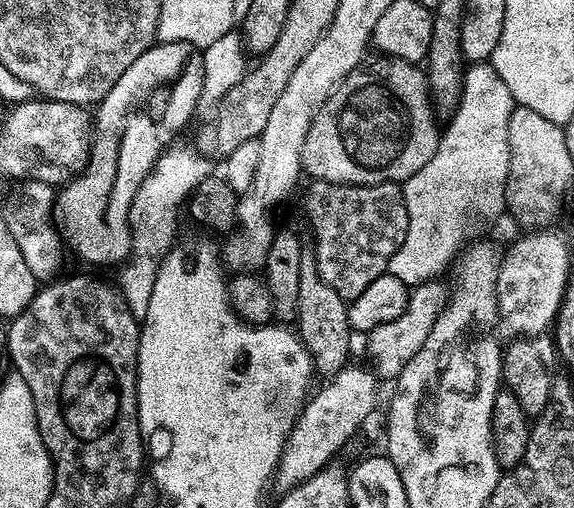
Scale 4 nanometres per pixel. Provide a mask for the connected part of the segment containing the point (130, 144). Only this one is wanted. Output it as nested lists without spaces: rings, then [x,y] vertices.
[[[154,43],[123,73],[123,78],[111,86],[95,112],[95,141],[91,146],[90,162],[83,175],[68,181],[55,200],[59,213],[59,228],[70,249],[73,248],[89,264],[120,265],[131,254],[133,240],[129,237],[129,207],[149,171],[158,158],[174,143],[193,116],[197,103],[203,100],[204,58],[192,44]]]

